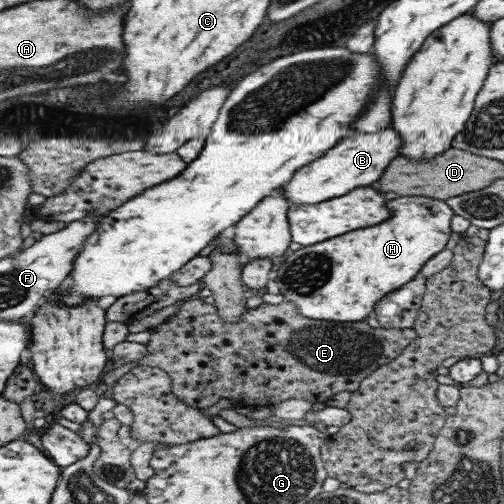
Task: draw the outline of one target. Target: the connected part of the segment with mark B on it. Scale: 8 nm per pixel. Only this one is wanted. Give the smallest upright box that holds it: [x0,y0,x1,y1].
[283,126,401,206]

